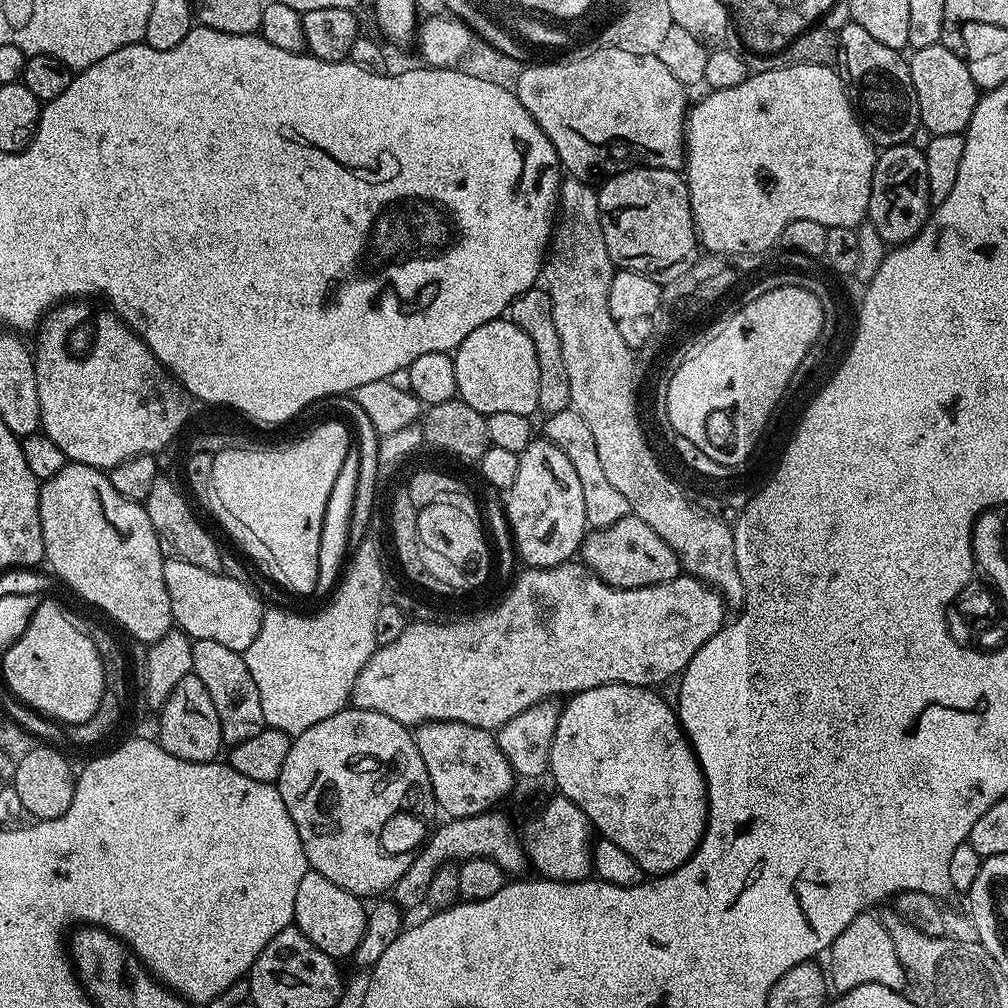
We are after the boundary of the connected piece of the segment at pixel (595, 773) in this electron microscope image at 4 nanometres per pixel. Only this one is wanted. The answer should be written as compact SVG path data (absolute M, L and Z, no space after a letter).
M607 684L594 686L594 690L577 692L567 697L566 703L560 710L558 726L554 730L554 742L550 746L548 767L550 777L552 776L553 782L556 783L555 791L570 802L574 802L574 806L581 808L588 821L592 823L593 829L603 839L614 842L614 846L626 850L626 854L630 854L630 858L634 858L634 862L638 862L638 866L642 866L646 874L662 876L665 872L673 872L678 866L682 866L699 846L702 834L708 827L708 787L700 764L696 761L692 745L688 743L688 738L680 726L680 717L677 716L675 707L669 701L667 704L656 692L659 691L633 684Z

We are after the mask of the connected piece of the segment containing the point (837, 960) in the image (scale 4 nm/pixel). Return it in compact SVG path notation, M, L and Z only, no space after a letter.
M862 914L854 918L854 922L850 922L850 926L846 926L846 930L842 930L842 934L838 934L838 938L832 943L828 958L826 972L830 977L831 987L840 994L863 983L881 983L882 986L900 990L910 980L904 963L894 950L894 942L890 942L890 934L872 914Z

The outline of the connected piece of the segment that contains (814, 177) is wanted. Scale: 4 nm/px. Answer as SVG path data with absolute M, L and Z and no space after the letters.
M786 66L778 70L754 72L730 90L712 90L707 94L709 96L702 97L697 104L695 101L689 107L684 125L686 179L690 206L696 227L696 238L699 247L705 253L751 258L751 256L758 255L759 252L768 252L772 247L775 249L779 245L782 230L786 230L786 226L790 226L790 222L798 222L798 218L806 218L810 222L822 222L822 226L827 228L837 228L838 226L856 228L866 220L878 148L860 124L860 117L856 115L856 110L848 98L848 89L844 86L841 73L835 67Z

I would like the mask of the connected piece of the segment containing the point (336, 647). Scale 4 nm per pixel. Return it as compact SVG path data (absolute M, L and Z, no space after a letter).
M370 536L365 537L363 542L351 549L350 555L346 560L346 567L343 569L342 575L334 591L331 593L330 599L332 601L317 616L299 616L296 612L283 612L280 608L271 607L265 611L262 618L262 626L258 630L258 638L254 638L254 642L250 642L250 646L242 655L246 666L250 670L250 678L254 678L254 686L258 686L258 698L262 698L262 714L264 715L264 723L267 727L277 728L288 733L289 737L295 738L300 733L305 732L310 726L314 726L314 722L322 722L322 718L330 718L330 714L338 714L343 708L349 707L354 682L358 678L362 666L366 666L366 662L378 647L374 638L374 622L378 619L378 610L385 599L384 564L376 556L376 544L372 539L373 537Z

